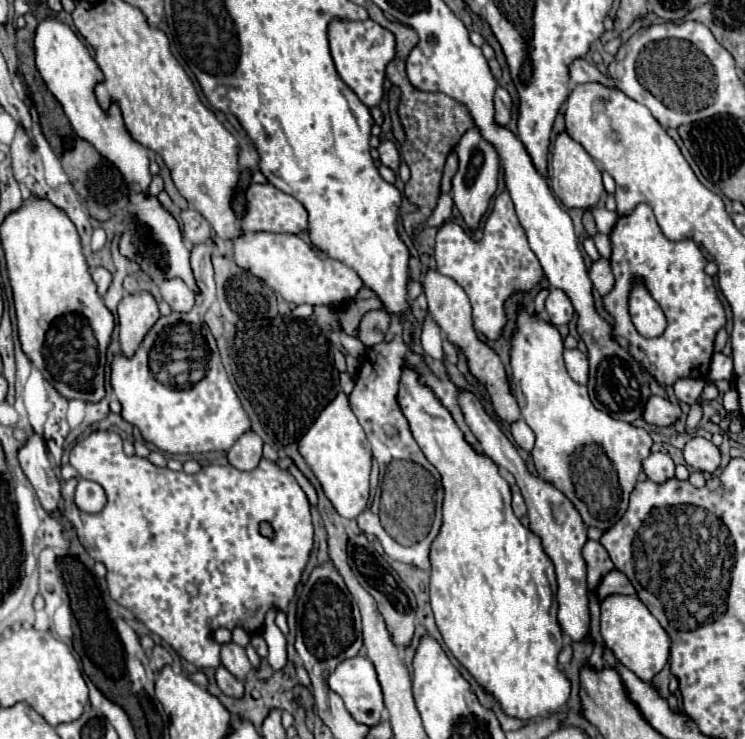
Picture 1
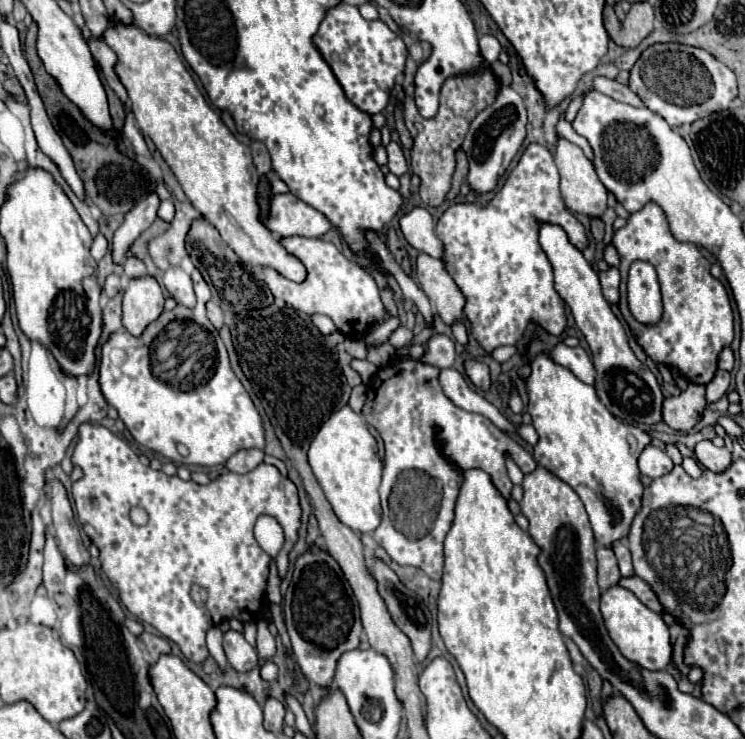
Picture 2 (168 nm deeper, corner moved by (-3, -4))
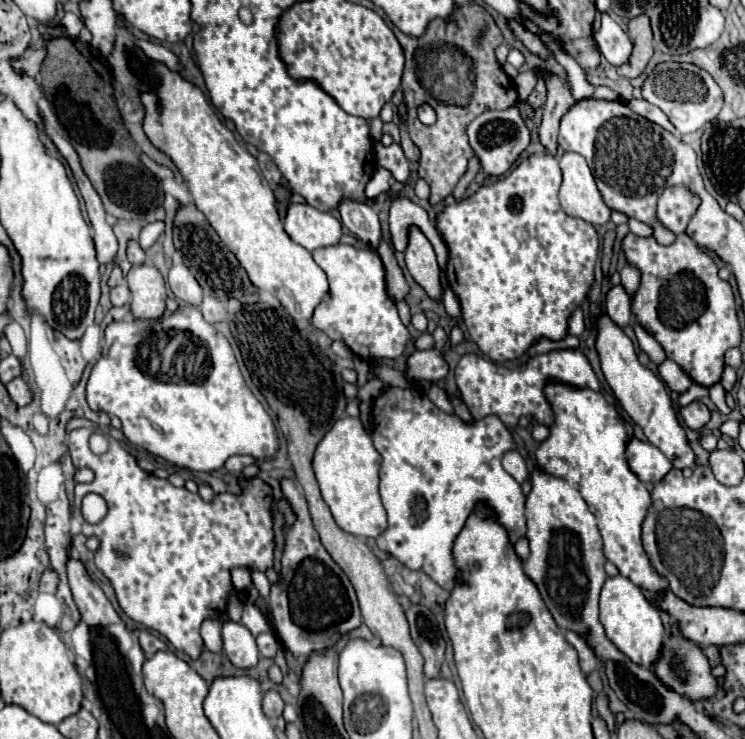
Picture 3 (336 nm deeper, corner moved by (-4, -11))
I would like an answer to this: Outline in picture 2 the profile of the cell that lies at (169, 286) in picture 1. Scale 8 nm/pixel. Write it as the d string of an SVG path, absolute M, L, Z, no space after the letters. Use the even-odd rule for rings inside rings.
M167 269L165 277L163 277L163 287L169 291L169 295L179 303L185 305L189 309L193 309L195 305L195 293L193 293L193 285L191 285L191 277L179 269Z

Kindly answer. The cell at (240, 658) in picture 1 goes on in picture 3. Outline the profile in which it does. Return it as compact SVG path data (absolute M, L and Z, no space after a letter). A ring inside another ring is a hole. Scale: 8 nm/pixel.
M226 620L222 624L222 644L228 660L238 668L254 668L258 664L258 648L252 632L238 622Z

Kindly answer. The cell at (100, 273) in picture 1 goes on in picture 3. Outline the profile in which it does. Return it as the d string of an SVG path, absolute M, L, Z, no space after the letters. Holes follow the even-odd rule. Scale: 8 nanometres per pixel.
M122 282L120 286L112 288L112 290L110 290L110 300L112 300L114 306L124 306L124 304L128 304L128 302L130 302L130 290L128 290L128 284Z

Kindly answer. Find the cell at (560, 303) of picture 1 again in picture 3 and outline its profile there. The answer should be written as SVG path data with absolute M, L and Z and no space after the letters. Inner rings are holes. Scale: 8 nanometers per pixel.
M577 308L570 316L568 322L568 334L580 336L585 329L584 314L580 308Z

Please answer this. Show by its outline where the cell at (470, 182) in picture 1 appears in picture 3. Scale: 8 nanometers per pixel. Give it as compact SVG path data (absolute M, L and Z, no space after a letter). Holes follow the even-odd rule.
M516 106L508 110L490 110L490 112L480 114L478 118L470 122L468 138L470 138L470 146L476 150L476 156L480 158L482 170L488 176L504 174L530 144L530 132Z

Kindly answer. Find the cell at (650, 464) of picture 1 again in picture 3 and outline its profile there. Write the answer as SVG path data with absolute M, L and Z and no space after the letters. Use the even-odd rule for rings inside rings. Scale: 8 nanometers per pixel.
M630 438L626 444L626 460L630 470L642 480L642 482L660 482L670 470L670 460L650 442L642 442L638 438Z

